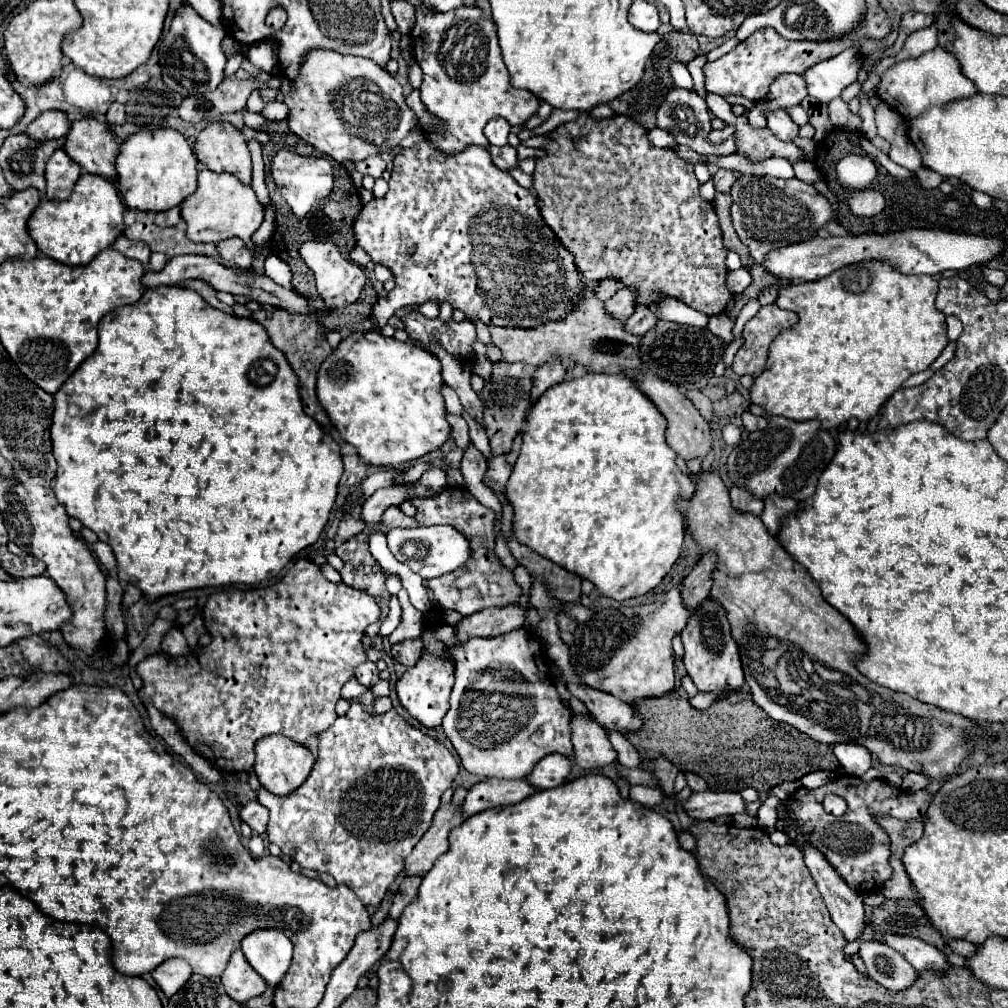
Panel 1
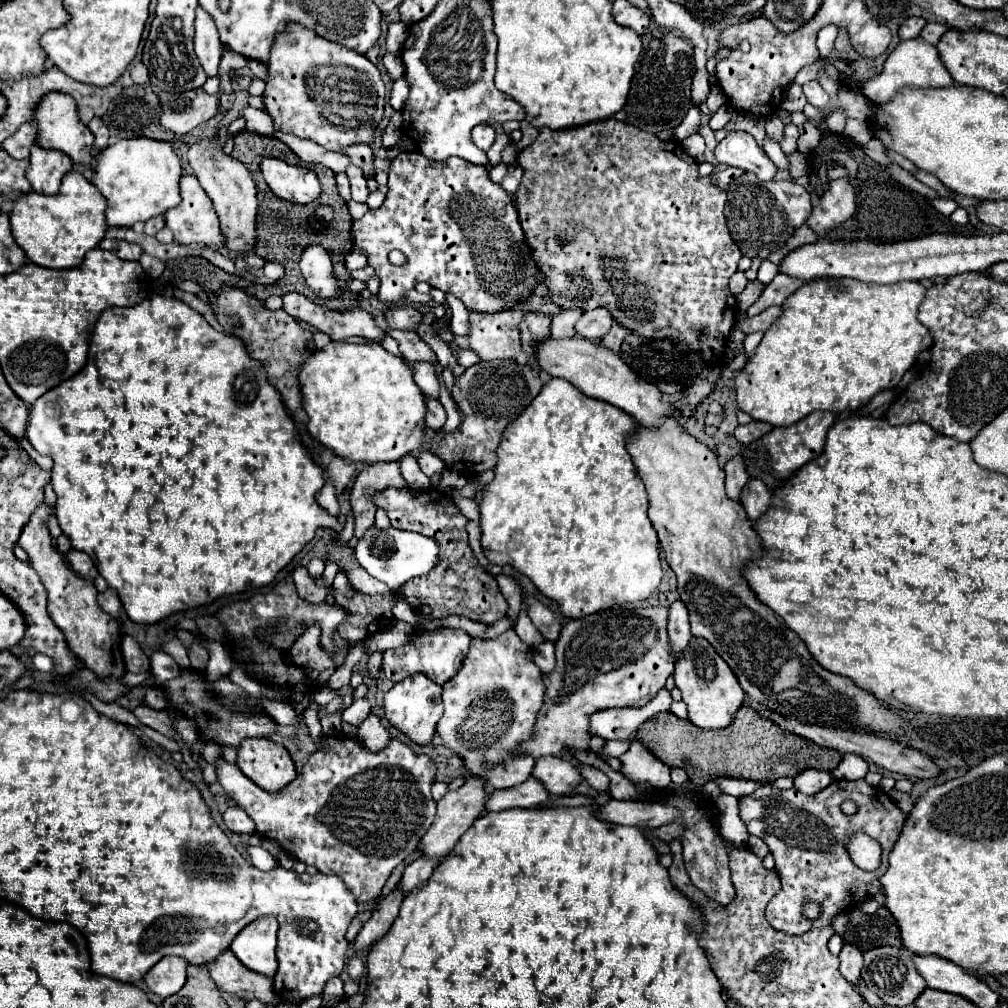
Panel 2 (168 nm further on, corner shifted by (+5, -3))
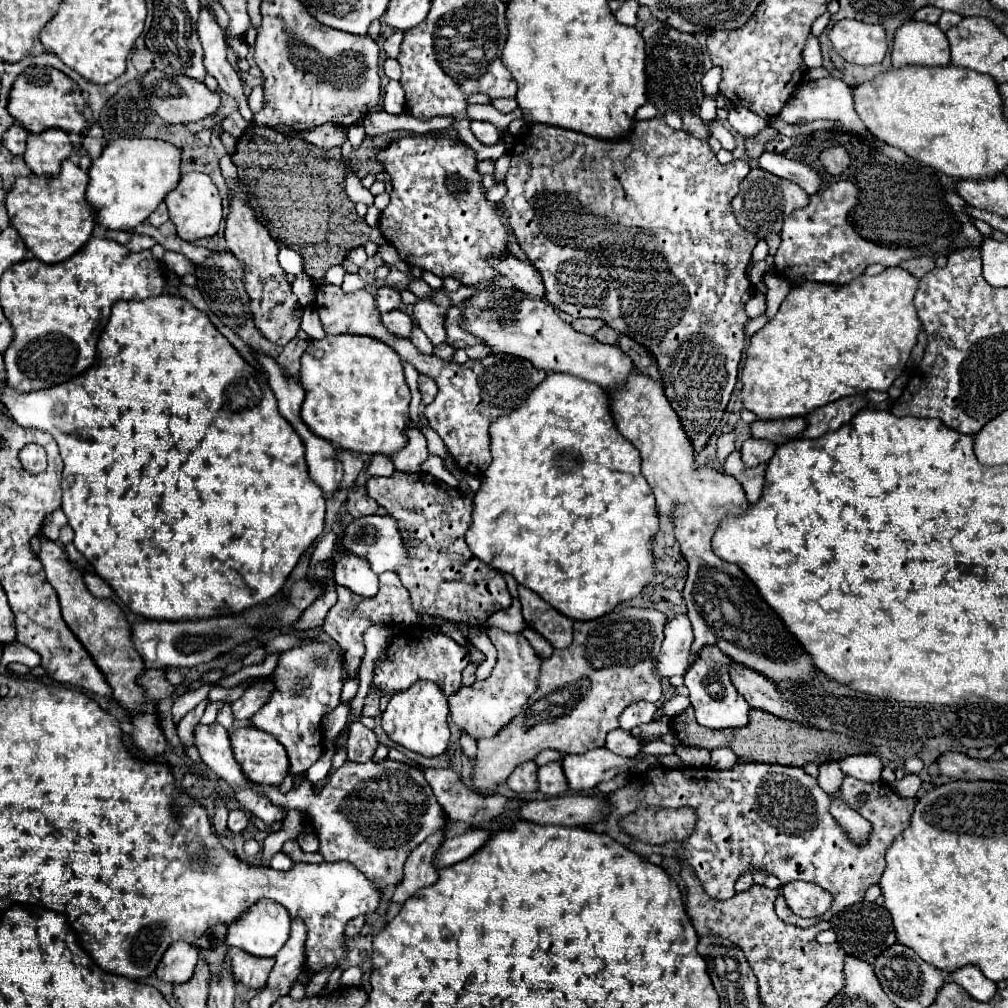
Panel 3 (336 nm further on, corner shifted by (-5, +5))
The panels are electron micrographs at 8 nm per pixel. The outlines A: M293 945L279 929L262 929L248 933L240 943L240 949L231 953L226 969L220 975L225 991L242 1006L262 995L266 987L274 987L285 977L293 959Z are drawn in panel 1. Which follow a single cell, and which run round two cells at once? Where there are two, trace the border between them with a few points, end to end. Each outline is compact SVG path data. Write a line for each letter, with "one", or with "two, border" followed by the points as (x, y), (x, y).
A: two, border (240, 949), (248, 964), (268, 985)

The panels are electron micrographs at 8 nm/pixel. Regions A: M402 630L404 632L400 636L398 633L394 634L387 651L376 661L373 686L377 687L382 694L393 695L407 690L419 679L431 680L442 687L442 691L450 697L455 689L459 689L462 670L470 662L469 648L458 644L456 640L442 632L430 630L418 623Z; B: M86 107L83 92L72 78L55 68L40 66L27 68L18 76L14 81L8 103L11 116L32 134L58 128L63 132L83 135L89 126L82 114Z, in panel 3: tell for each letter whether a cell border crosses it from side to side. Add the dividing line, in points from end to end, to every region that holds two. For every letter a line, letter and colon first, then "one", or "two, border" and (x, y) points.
A: one
B: one

